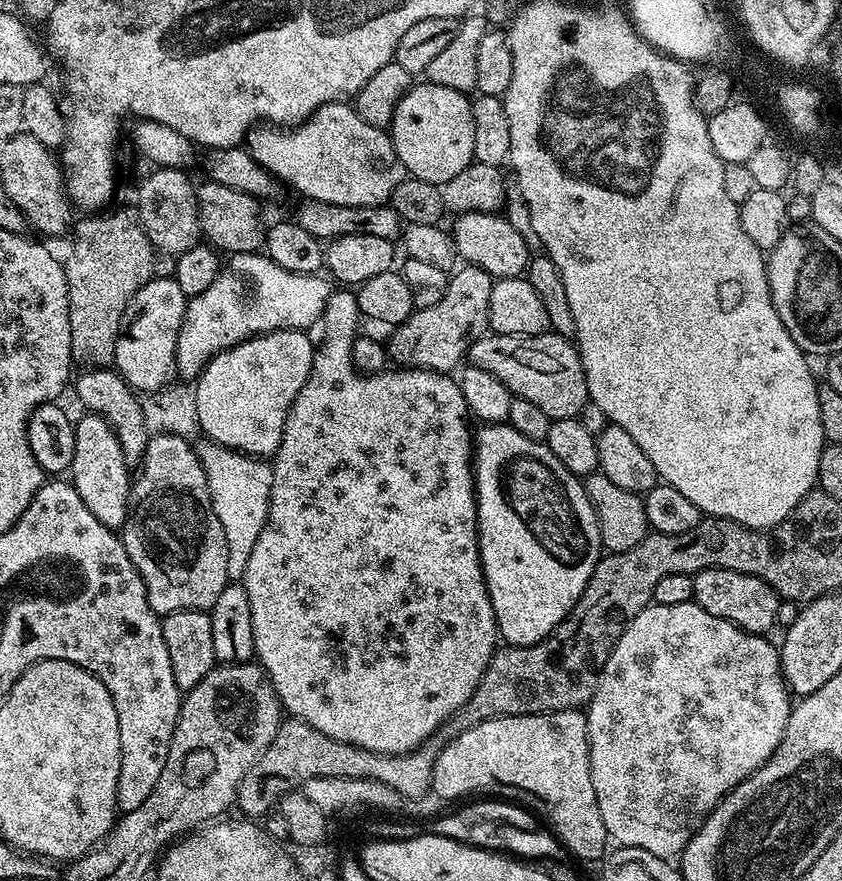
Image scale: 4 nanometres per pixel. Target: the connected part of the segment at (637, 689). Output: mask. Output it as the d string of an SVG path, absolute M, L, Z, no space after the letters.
M694 602L678 606L651 603L628 623L622 638L618 638L610 658L604 664L604 671L600 674L591 702L586 705L590 778L594 782L594 798L598 798L598 814L602 814L602 822L606 822L609 837L619 847L641 848L667 861L679 857L692 835L718 806L720 799L746 777L753 776L772 757L774 750L782 742L794 704L790 699L788 685L784 682L784 674L780 671L777 645L772 645L768 639L767 635L743 632L737 624L714 618L714 614L706 614L706 610L702 610L702 606Z

